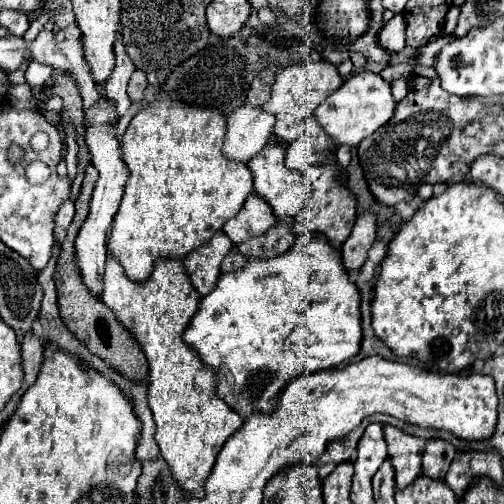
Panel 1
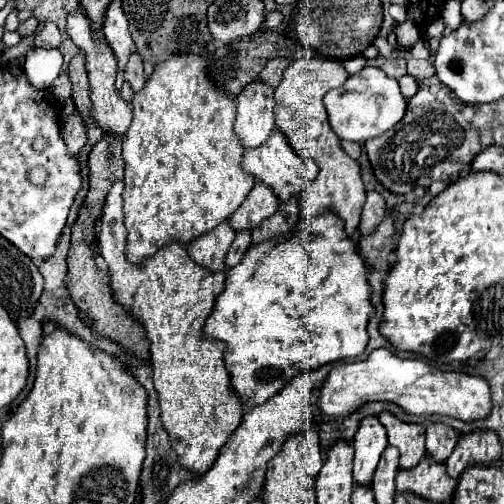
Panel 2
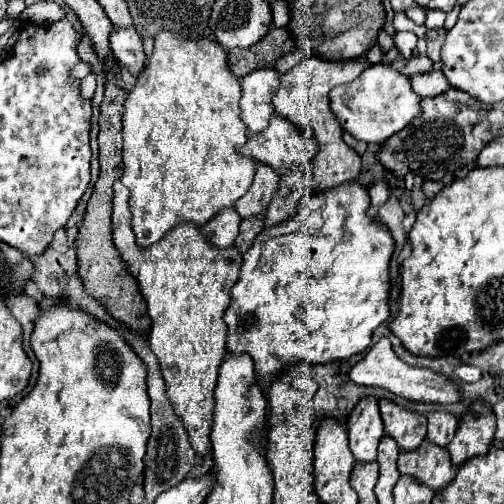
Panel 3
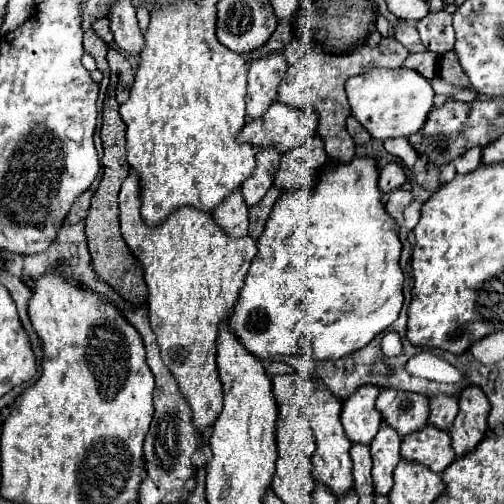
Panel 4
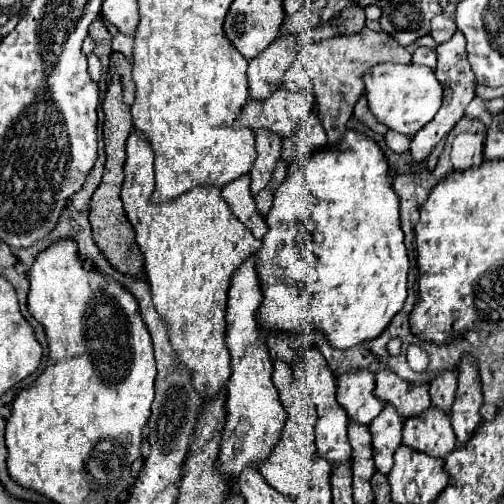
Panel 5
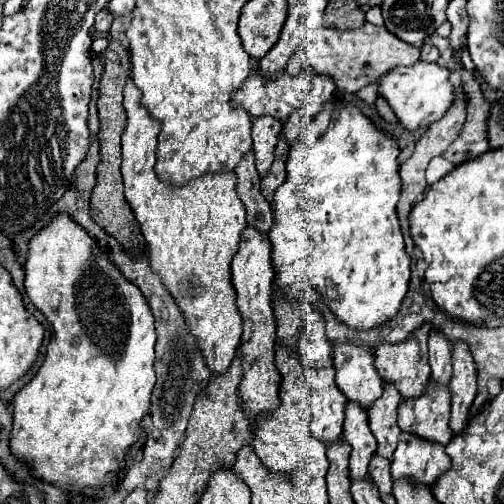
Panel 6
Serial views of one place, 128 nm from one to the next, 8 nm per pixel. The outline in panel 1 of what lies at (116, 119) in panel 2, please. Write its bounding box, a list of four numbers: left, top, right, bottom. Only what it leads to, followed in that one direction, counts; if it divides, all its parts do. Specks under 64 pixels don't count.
[76,98,128,296]

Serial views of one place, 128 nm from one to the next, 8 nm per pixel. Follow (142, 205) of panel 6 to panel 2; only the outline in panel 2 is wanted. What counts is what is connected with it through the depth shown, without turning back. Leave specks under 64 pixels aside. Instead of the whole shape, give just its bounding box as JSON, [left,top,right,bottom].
[100,182,242,474]

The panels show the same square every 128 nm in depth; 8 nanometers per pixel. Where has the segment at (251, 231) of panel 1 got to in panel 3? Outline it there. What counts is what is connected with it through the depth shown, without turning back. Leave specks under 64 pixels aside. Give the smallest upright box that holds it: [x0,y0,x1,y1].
[234,164,280,218]

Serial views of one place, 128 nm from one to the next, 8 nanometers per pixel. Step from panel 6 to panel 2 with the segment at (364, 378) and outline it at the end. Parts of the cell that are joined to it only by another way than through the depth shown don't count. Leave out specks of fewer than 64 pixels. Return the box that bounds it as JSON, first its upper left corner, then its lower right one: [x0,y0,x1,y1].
[354,416,388,486]

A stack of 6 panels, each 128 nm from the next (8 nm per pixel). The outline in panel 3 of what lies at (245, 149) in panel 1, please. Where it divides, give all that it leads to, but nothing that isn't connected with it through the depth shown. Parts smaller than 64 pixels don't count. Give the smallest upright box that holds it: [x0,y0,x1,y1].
[240,68,280,136]

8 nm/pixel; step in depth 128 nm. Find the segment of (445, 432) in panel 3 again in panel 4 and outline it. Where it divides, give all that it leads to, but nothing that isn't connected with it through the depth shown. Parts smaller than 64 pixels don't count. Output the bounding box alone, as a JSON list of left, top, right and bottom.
[428,394,458,432]

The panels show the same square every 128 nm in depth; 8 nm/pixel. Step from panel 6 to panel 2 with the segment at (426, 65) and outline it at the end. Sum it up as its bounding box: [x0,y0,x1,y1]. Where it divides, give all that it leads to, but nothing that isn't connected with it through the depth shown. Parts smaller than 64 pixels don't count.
[324,66,406,144]

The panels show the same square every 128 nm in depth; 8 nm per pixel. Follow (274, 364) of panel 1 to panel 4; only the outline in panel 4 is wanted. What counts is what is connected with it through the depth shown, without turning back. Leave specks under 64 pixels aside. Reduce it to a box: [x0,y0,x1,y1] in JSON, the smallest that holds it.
[228,158,404,360]

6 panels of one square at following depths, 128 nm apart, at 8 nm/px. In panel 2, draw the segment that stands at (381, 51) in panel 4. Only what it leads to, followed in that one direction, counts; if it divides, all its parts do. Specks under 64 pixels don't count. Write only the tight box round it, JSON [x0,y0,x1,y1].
[274,58,366,236]

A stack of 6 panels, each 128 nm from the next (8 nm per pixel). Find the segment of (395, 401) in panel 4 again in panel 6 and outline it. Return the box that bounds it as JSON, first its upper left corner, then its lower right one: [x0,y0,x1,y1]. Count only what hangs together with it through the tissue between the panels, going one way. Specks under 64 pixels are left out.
[374,326,430,400]

